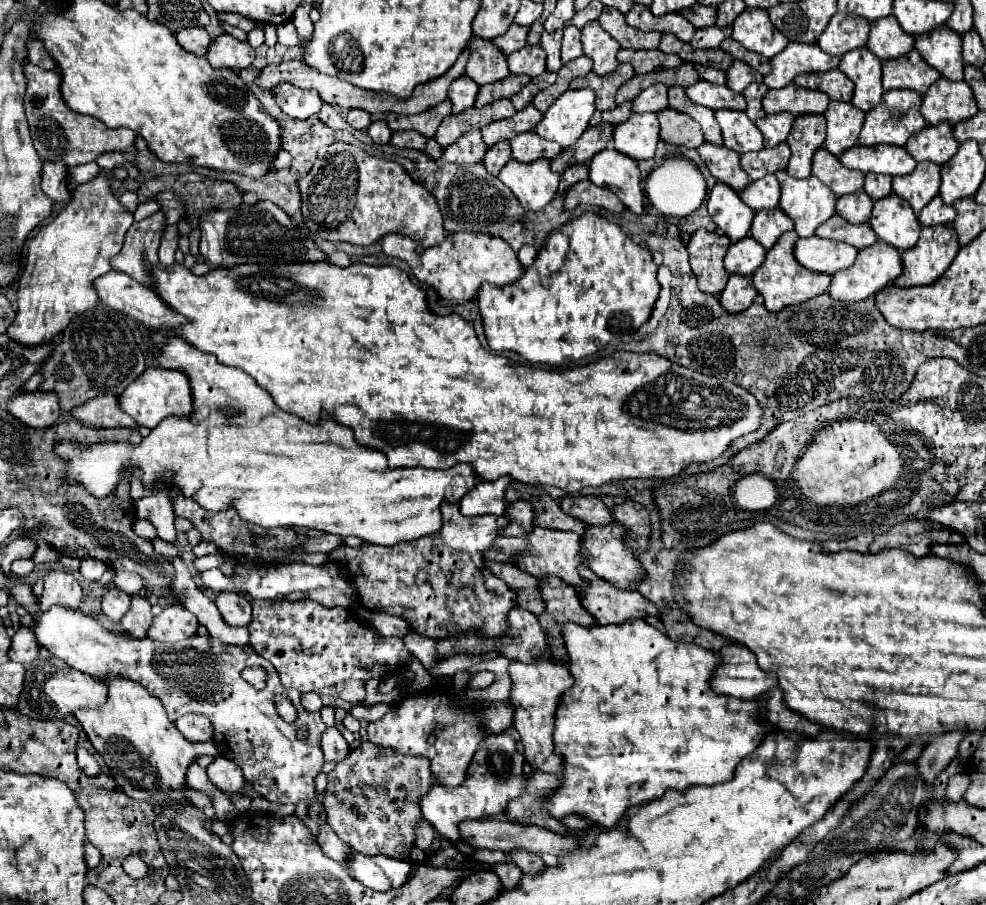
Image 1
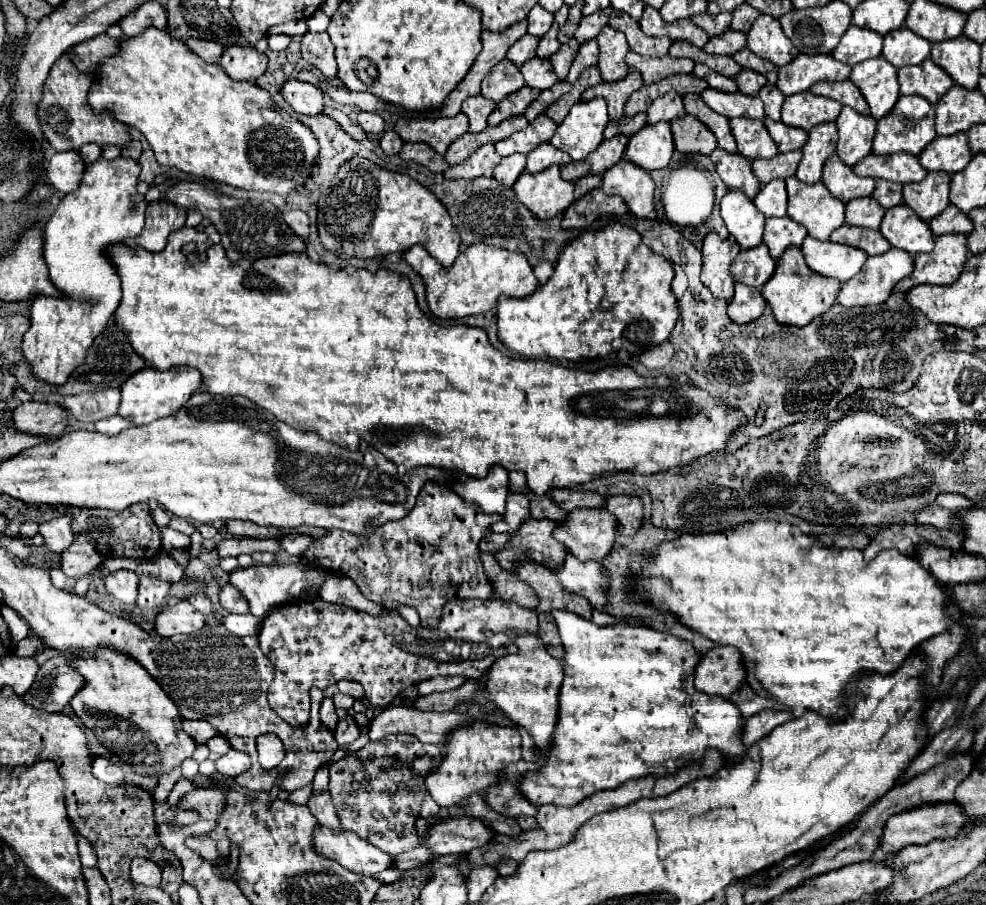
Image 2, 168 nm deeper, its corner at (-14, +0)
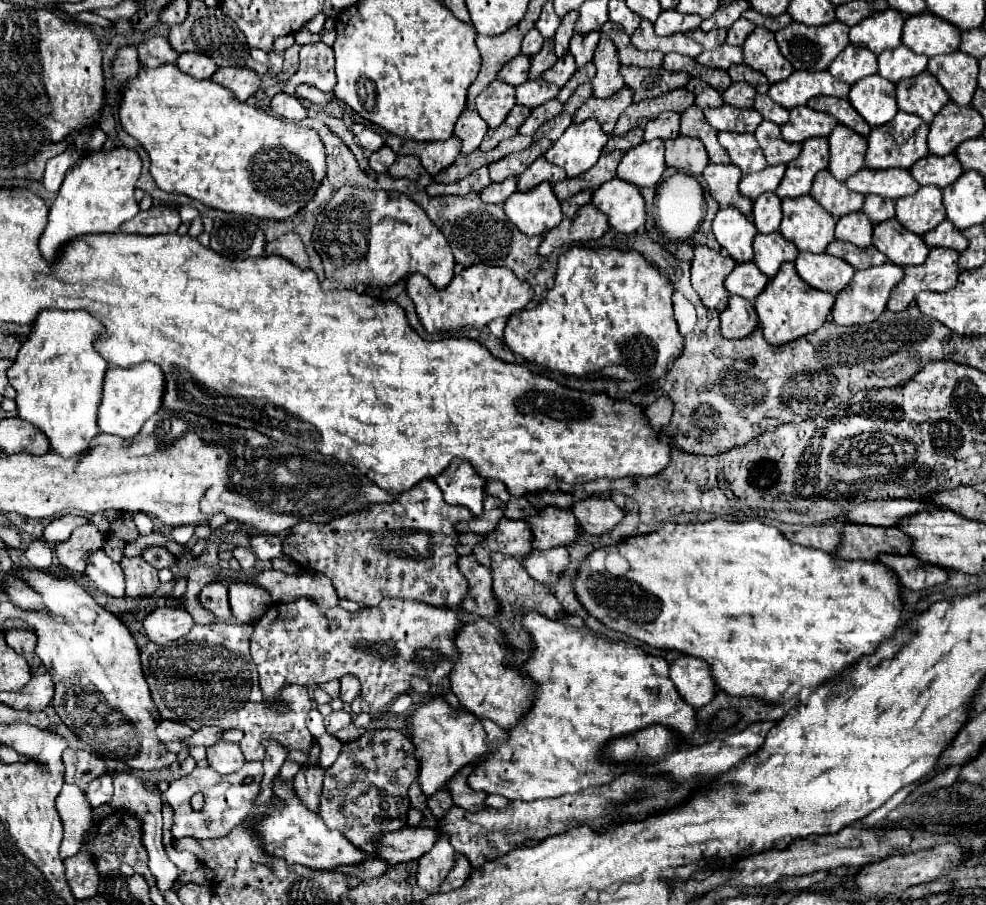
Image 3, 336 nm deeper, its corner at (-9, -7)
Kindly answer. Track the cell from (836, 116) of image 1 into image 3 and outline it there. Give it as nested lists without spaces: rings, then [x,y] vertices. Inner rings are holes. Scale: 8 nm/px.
[[[836,125],[828,135],[830,143],[830,165],[828,171],[838,179],[846,181],[850,175],[864,167],[866,139],[850,131],[848,127]]]

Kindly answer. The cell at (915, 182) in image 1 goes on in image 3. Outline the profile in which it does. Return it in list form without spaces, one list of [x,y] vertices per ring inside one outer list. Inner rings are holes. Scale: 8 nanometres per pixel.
[[[920,187],[912,197],[896,201],[896,219],[914,235],[924,235],[944,219],[942,191],[938,187]]]

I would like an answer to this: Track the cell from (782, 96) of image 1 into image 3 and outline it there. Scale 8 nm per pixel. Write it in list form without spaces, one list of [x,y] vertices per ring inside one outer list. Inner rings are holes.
[[[796,107],[790,111],[788,123],[780,127],[780,135],[786,143],[802,143],[810,137],[828,137],[836,125],[838,121],[832,115],[822,115],[808,107]]]

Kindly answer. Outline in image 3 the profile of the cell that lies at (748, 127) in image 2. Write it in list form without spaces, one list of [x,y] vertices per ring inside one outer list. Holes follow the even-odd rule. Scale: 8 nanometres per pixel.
[[[726,131],[718,133],[718,141],[730,155],[732,165],[736,165],[742,171],[742,175],[762,171],[768,165],[754,135],[740,135]]]

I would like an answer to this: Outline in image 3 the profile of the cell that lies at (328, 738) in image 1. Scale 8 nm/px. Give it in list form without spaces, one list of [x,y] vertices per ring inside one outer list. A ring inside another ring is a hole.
[[[332,711],[326,719],[324,719],[324,725],[326,725],[326,731],[328,733],[336,733],[344,727],[348,727],[352,721],[352,715],[346,713],[346,711]]]

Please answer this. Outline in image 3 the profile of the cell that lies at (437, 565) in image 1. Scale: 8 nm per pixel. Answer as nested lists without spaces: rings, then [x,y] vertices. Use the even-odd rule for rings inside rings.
[[[422,479],[416,487],[398,495],[398,499],[394,497],[392,503],[376,503],[342,517],[334,517],[328,523],[298,523],[284,537],[282,551],[300,567],[326,575],[334,583],[340,599],[374,607],[384,595],[390,595],[432,603],[436,607],[456,607],[466,593],[466,581],[456,567],[458,533],[454,531],[454,523],[468,519],[472,519],[472,515],[466,507],[450,507],[442,499],[438,485],[432,479]]]

